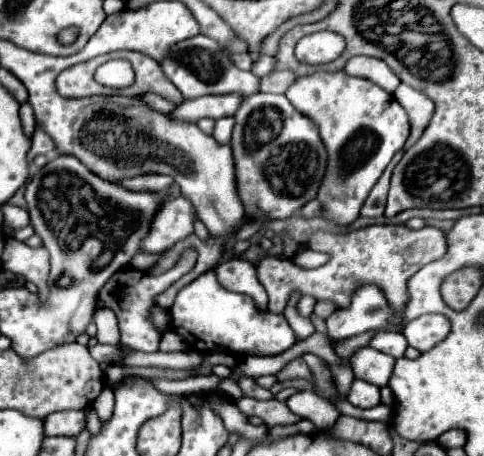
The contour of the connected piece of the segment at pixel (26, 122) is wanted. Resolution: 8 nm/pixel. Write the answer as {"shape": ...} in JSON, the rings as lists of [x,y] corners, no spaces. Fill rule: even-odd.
{"shape":[[[29,102],[21,104],[21,122],[23,122],[23,128],[27,130],[27,134],[31,134],[31,130],[35,128],[35,118],[33,118],[33,110],[31,110]]]}

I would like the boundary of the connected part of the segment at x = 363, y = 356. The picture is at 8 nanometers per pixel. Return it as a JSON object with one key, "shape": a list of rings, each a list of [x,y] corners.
{"shape":[[[365,346],[353,354],[351,366],[353,366],[355,378],[361,378],[381,388],[381,386],[387,386],[393,374],[395,362],[389,354],[383,354],[371,346]]]}

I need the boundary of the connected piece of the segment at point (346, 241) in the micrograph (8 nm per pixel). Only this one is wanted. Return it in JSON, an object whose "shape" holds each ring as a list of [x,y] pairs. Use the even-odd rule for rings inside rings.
{"shape":[[[375,224],[343,234],[325,233],[318,237],[318,233],[315,233],[309,239],[308,245],[314,251],[327,252],[329,262],[319,268],[305,270],[295,266],[291,260],[267,256],[257,266],[257,278],[269,294],[269,310],[281,314],[285,310],[287,296],[295,290],[299,290],[301,294],[315,296],[317,300],[331,300],[339,308],[347,308],[351,304],[351,294],[355,292],[355,288],[365,284],[375,284],[383,290],[389,306],[395,312],[403,312],[409,298],[407,280],[425,264],[443,258],[443,254],[447,252],[445,232],[433,226],[411,230],[407,226]]]}

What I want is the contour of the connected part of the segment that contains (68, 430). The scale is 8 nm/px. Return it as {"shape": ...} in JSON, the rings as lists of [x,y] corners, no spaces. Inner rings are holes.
{"shape":[[[85,410],[55,412],[45,420],[45,436],[77,436],[85,428]]]}

